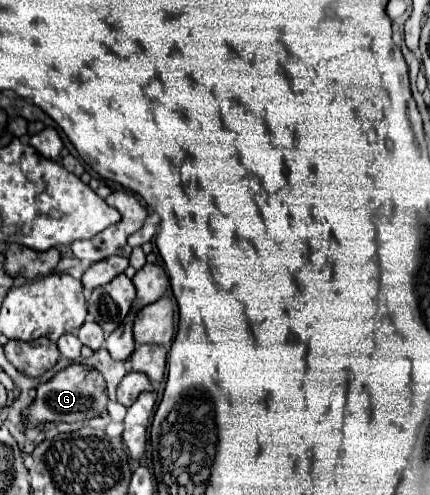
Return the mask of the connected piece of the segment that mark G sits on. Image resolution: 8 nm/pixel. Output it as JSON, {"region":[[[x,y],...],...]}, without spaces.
{"region":[[[71,364],[65,370],[57,372],[49,382],[39,384],[37,396],[29,408],[29,420],[33,424],[41,422],[81,422],[97,418],[107,410],[107,384],[103,374],[85,364]]]}

